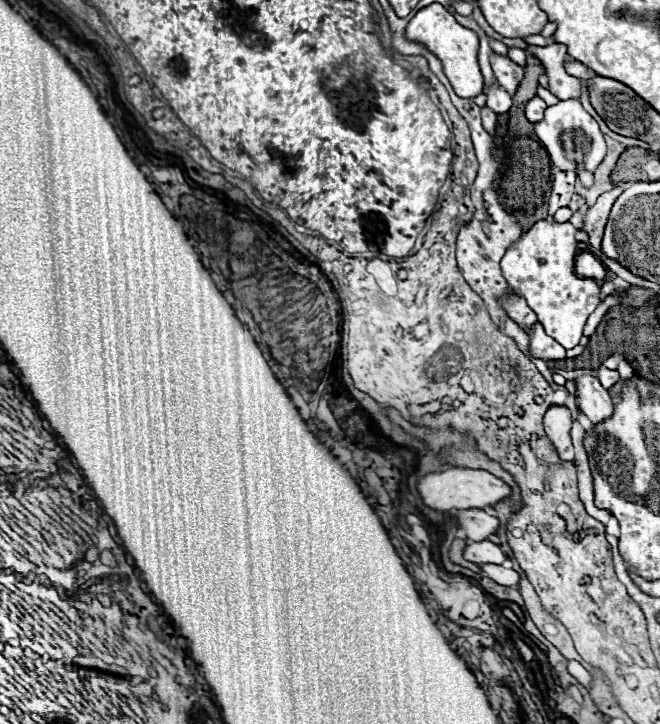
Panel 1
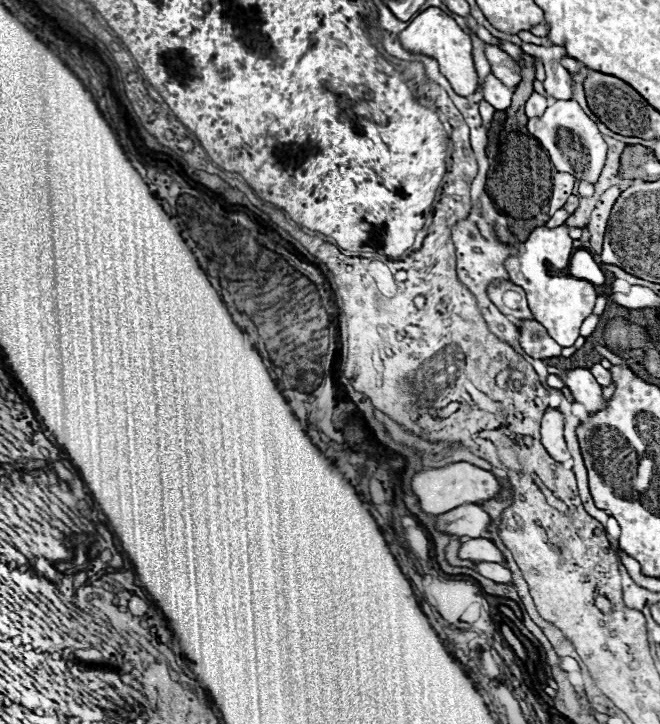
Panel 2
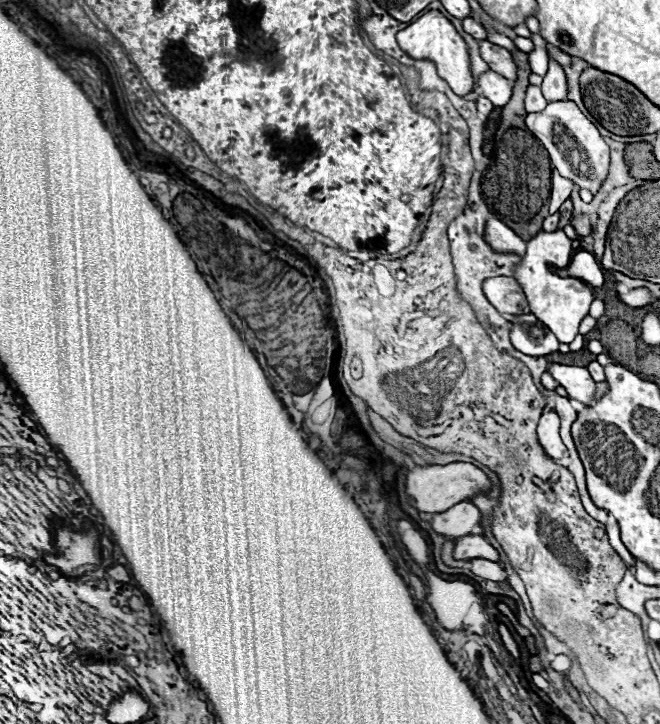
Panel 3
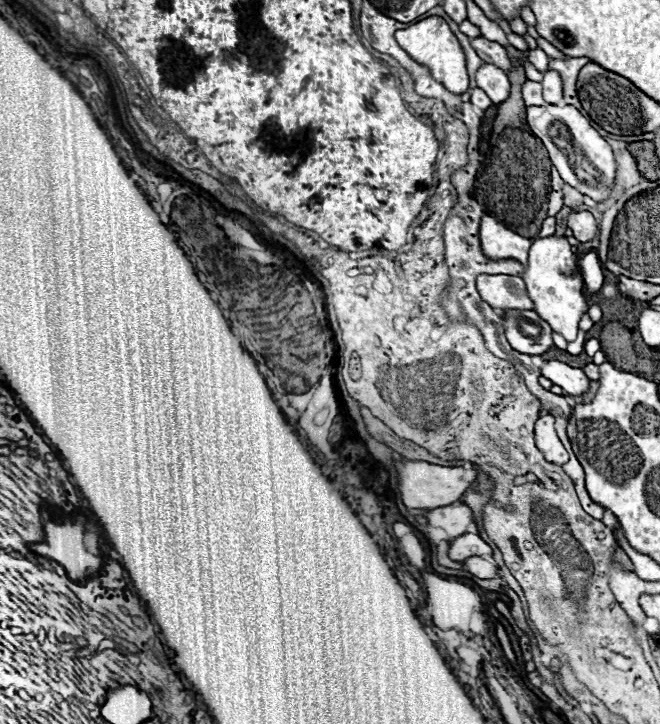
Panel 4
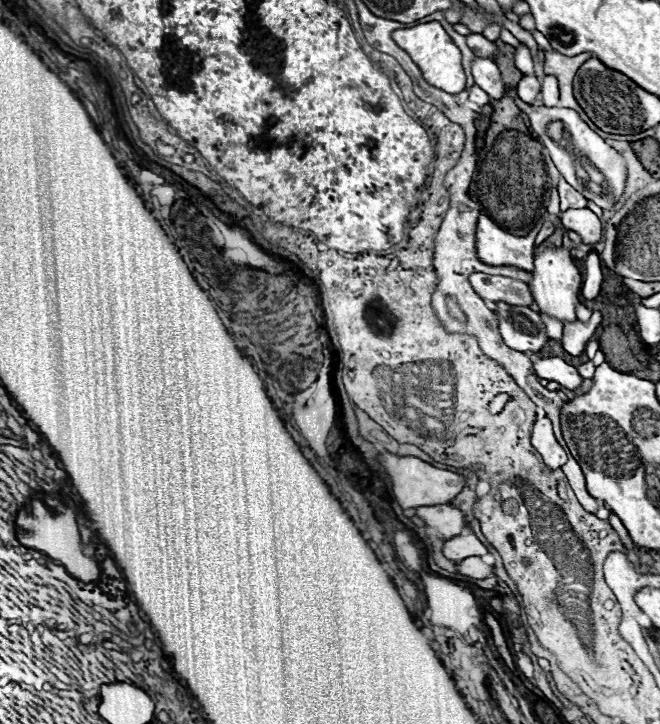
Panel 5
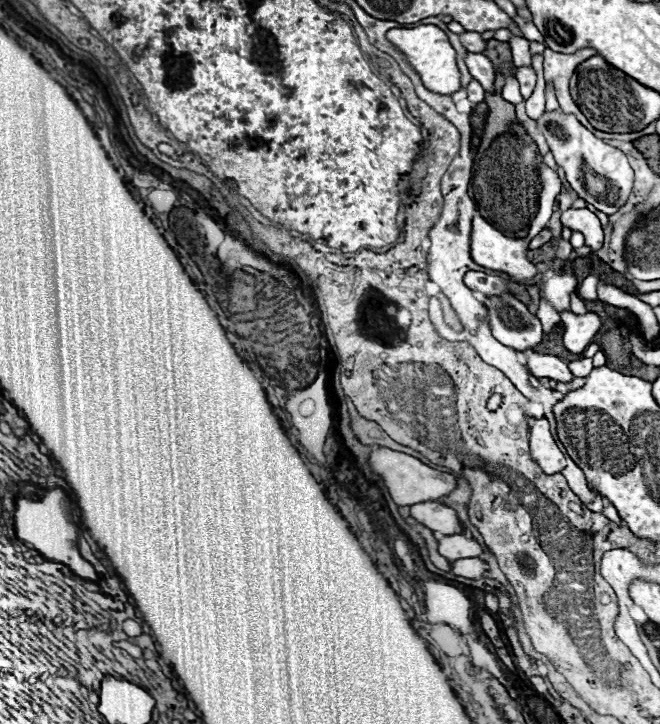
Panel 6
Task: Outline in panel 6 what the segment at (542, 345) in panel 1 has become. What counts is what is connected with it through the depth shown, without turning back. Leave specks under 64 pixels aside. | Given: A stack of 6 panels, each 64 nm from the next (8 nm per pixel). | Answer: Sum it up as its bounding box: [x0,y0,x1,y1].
[488,294,542,350]

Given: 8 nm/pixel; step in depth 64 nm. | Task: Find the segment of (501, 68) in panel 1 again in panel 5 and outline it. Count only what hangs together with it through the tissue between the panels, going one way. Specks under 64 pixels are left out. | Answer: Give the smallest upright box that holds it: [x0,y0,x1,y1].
[466,34,498,58]

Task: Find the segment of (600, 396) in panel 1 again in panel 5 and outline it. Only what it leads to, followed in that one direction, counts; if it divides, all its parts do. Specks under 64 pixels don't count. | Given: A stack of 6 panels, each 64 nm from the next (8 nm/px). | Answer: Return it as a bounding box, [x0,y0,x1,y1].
[532,358,582,390]

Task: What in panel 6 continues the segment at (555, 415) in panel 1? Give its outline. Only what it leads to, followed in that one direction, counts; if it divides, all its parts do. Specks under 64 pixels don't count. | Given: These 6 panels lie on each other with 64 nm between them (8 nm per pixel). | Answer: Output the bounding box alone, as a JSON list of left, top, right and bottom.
[530,420,566,474]

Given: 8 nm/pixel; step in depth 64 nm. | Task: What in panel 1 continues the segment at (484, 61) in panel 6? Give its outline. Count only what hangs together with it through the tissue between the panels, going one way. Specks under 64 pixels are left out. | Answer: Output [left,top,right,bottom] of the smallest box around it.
[486,84,512,114]

